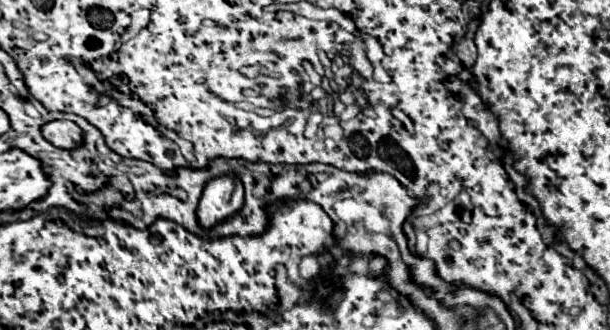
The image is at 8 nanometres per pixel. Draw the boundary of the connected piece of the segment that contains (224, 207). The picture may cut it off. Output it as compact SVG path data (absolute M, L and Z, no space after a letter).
M233 176L213 178L199 200L197 206L197 222L203 228L213 228L215 224L235 216L243 206L243 186Z

